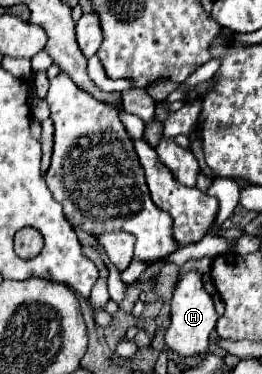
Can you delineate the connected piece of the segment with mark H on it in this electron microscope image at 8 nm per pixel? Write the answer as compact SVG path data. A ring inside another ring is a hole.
M196 271L186 273L178 279L174 295L172 295L172 313L170 313L170 327L166 329L164 343L170 351L180 357L206 357L210 345L210 333L214 331L218 317L214 311L212 297L206 293L202 279Z

